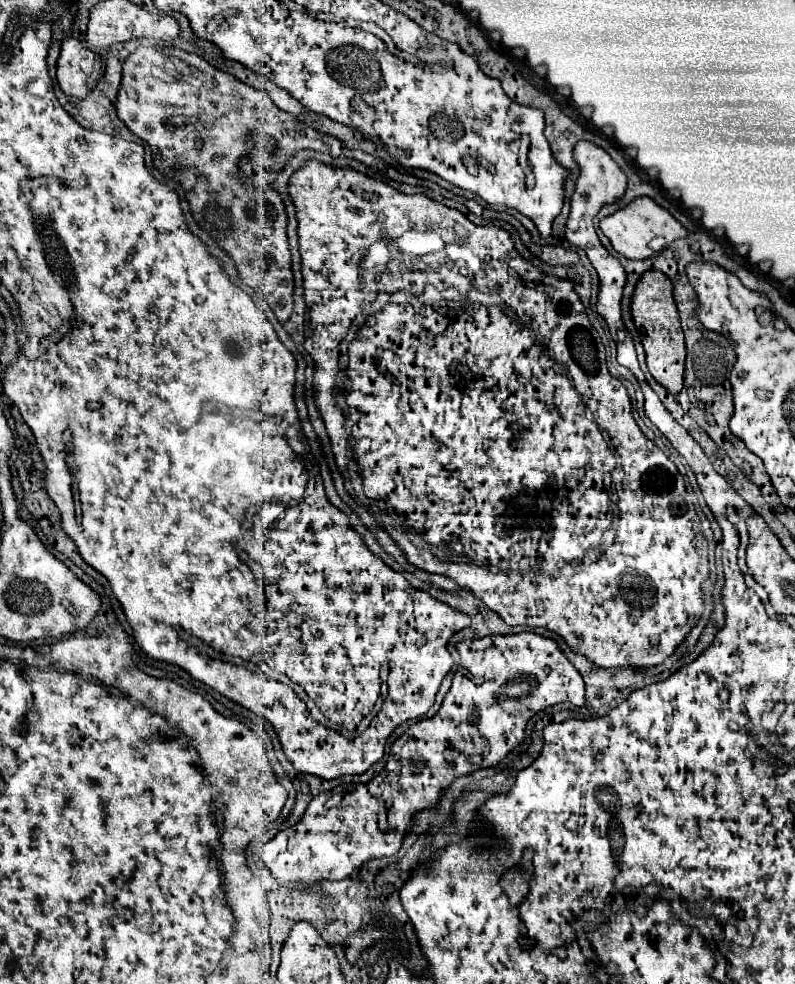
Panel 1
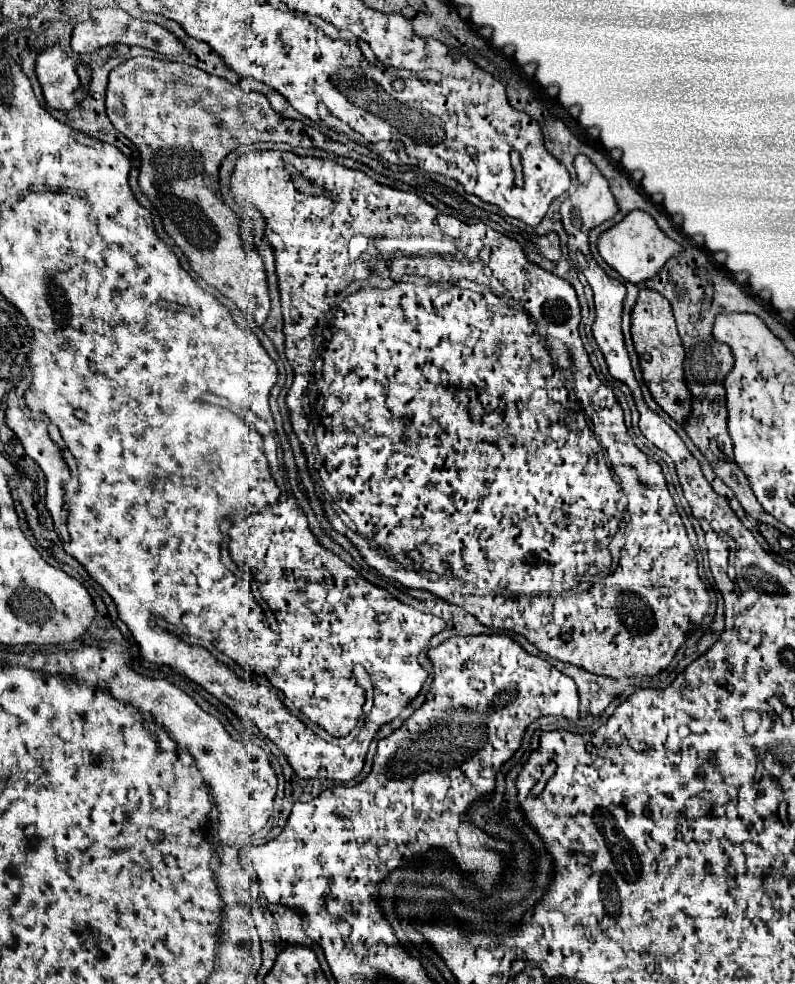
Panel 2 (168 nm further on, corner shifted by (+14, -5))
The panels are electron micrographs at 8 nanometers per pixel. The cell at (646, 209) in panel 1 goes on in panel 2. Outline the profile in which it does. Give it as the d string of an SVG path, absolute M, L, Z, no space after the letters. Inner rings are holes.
M631 210L619 224L611 226L599 236L597 250L601 258L623 276L623 280L639 284L639 282L645 282L647 278L653 278L661 270L661 266L683 248L681 244L667 238L665 232L653 222L653 218L647 212Z

